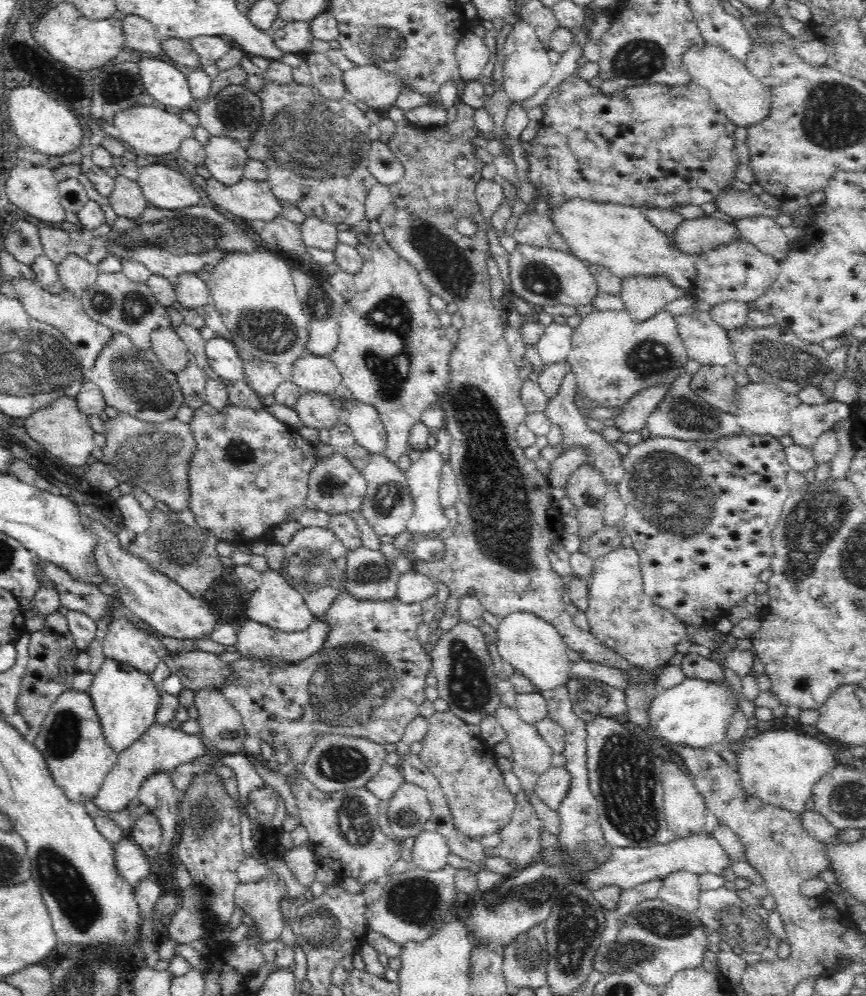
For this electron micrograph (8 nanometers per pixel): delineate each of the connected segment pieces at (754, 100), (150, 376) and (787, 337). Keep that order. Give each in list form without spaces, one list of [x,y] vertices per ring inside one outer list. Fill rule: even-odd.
[[[718,45],[689,49],[683,59],[684,67],[690,73],[690,80],[709,89],[712,100],[736,126],[748,128],[760,124],[768,114],[772,104],[772,93],[750,72],[745,63],[730,57]]]
[[[122,332],[114,333],[112,340],[102,348],[88,376],[100,388],[107,406],[144,422],[173,420],[178,408],[185,404],[177,375],[167,370],[151,348],[137,350],[130,337]]]
[[[774,324],[766,328],[742,328],[727,331],[736,361],[734,366],[745,368],[751,383],[778,386],[787,395],[798,395],[802,388],[820,387],[828,374],[827,354],[821,344],[802,340],[789,329]]]

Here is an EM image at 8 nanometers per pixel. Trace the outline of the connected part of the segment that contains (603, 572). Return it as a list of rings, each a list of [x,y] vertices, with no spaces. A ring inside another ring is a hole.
[[[622,546],[600,556],[585,579],[589,586],[589,605],[584,613],[589,631],[634,667],[650,672],[668,665],[677,652],[677,644],[688,634],[684,623],[674,613],[658,607],[658,603],[644,592],[636,549]]]

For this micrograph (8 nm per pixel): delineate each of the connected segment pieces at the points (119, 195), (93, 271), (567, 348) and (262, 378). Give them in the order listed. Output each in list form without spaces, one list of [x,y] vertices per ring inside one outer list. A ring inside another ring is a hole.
[[[121,174],[115,178],[114,190],[109,196],[110,204],[119,218],[135,220],[150,206],[136,180]]]
[[[72,253],[57,264],[57,269],[64,286],[76,296],[80,296],[83,290],[93,285],[99,274],[98,265]]]
[[[552,322],[545,327],[544,334],[536,346],[539,356],[545,364],[567,360],[571,351],[572,334],[572,327],[568,323]]]
[[[257,357],[253,361],[245,361],[244,380],[261,398],[274,395],[278,386],[284,381],[278,369],[271,362],[259,360]]]

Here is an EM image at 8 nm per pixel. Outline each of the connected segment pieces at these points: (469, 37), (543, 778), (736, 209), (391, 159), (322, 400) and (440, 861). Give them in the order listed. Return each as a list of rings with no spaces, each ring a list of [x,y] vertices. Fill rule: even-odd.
[[[469,30],[462,36],[455,50],[455,56],[458,60],[461,82],[463,83],[474,80],[482,74],[482,70],[490,62],[492,52],[482,37]]]
[[[550,767],[538,777],[535,793],[544,805],[557,810],[570,790],[571,776],[565,767]]]
[[[731,189],[719,195],[715,204],[720,211],[734,219],[753,216],[769,216],[774,219],[779,213],[778,209],[768,207],[756,195],[752,195],[750,190],[748,192],[738,192]]]
[[[380,140],[371,141],[368,159],[367,169],[377,178],[377,182],[390,186],[402,180],[404,165],[387,143]]]
[[[308,392],[300,396],[294,408],[300,422],[313,429],[330,429],[339,424],[336,408],[330,395]]]
[[[426,830],[416,836],[411,850],[412,861],[416,867],[428,871],[442,870],[447,864],[448,854],[450,849],[442,834]]]

